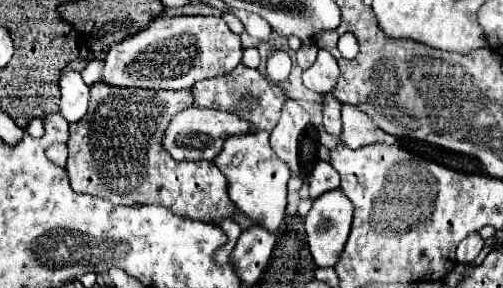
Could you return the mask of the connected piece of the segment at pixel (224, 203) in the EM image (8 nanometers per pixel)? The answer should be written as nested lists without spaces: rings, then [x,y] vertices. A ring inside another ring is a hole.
[[[95,82],[91,86],[89,112],[83,120],[69,126],[69,158],[67,174],[71,188],[81,194],[91,194],[99,198],[111,198],[113,204],[133,206],[133,204],[161,204],[169,208],[175,216],[219,224],[221,218],[233,218],[235,206],[227,196],[227,180],[213,162],[177,162],[163,148],[163,136],[173,120],[185,108],[193,106],[191,90],[145,90],[145,88],[119,88],[107,82]]]

